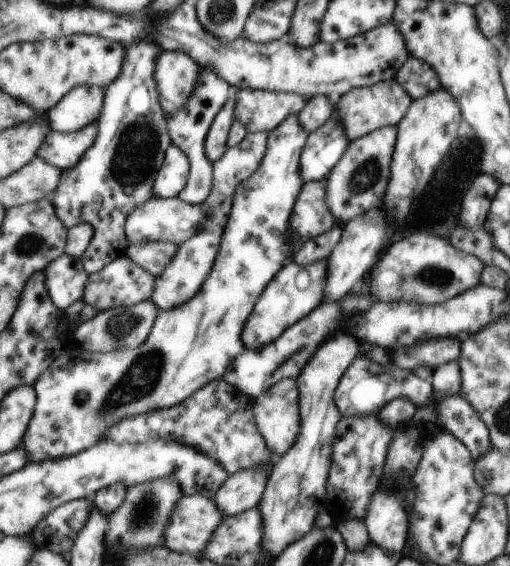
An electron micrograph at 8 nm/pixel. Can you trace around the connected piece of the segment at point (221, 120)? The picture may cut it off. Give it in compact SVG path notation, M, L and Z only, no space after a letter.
M235 92L217 113L208 129L204 150L208 160L214 164L228 150L228 133L234 121Z

